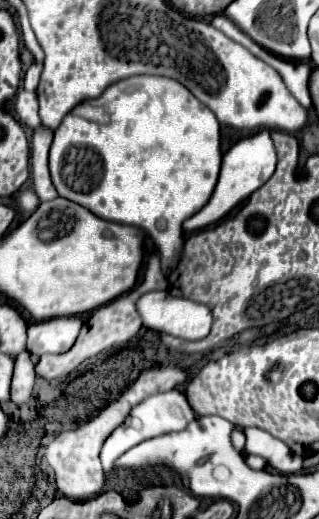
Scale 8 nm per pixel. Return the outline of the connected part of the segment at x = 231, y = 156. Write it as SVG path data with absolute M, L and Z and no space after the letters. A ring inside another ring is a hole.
M262 130L250 138L244 138L240 142L236 142L226 156L222 158L222 168L220 168L220 178L218 184L212 192L212 198L208 200L208 210L200 210L198 214L198 226L196 228L204 228L208 224L218 222L222 216L226 216L236 204L244 202L254 190L258 190L264 182L270 180L270 176L276 170L276 150L270 138L270 132Z

